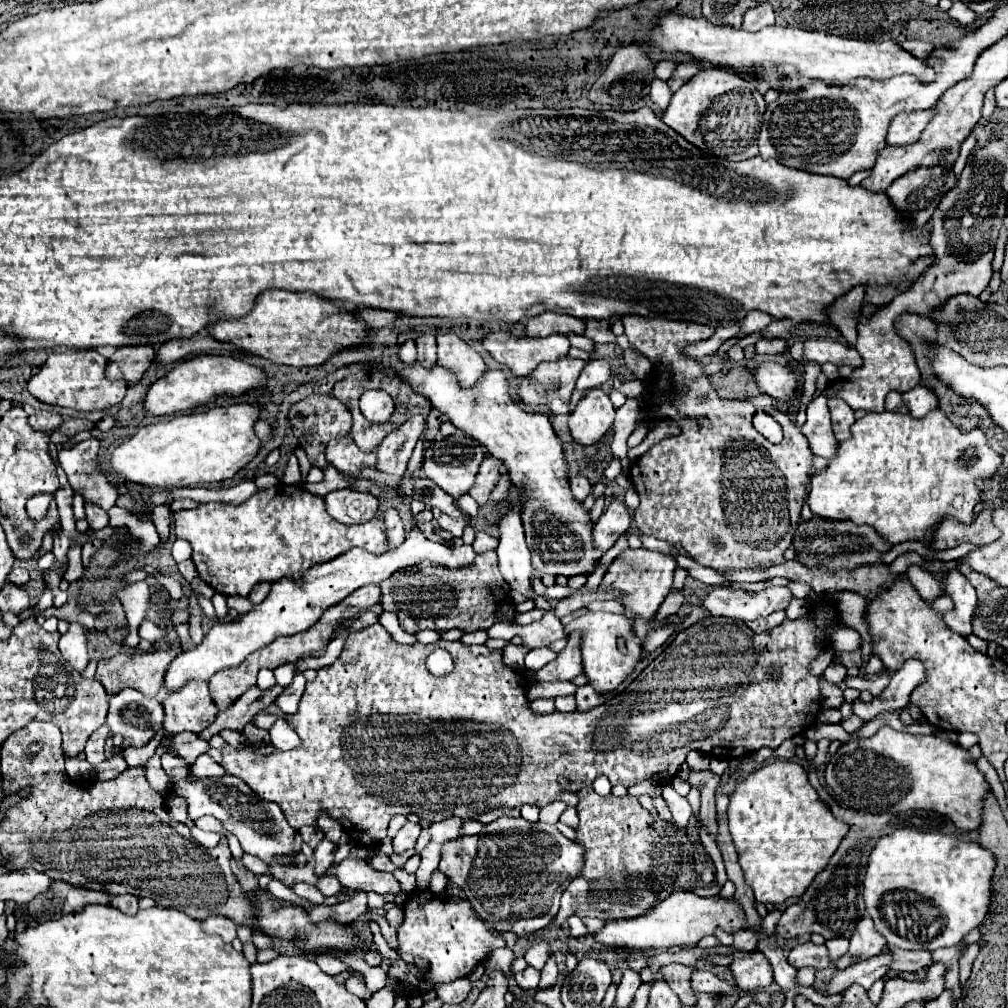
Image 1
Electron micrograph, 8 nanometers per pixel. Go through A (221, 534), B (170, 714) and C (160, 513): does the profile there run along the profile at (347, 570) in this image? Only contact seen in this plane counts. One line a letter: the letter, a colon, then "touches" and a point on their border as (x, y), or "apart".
A: touches (344, 553)
B: touches (185, 685)
C: apart

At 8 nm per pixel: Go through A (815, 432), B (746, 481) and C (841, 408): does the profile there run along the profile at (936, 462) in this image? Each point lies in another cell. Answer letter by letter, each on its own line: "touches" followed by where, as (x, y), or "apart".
A: touches (835, 450)
B: touches (808, 484)
C: touches (849, 431)

